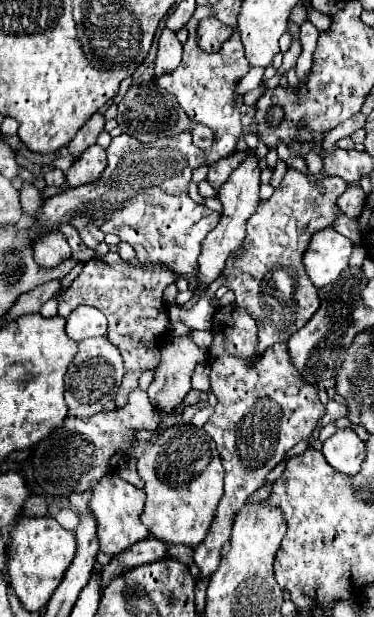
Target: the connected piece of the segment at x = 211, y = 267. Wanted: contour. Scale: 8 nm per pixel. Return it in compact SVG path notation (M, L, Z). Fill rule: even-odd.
M251 154L249 158L245 158L241 162L241 166L237 166L233 170L229 180L219 190L219 200L223 204L223 216L221 216L219 224L211 230L211 234L207 234L207 238L203 240L203 250L199 254L199 274L195 276L197 286L193 292L207 288L213 280L217 280L225 268L227 258L243 244L245 222L247 222L247 218L251 218L251 214L257 210L257 204L259 204L259 174L261 174L259 158L255 154Z

